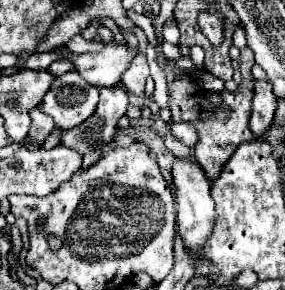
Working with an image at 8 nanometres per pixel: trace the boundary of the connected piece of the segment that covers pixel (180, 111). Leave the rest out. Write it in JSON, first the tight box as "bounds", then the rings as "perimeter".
{"bounds":[168,48,254,180],"perimeter":[[[242,48],[240,50],[240,72],[242,72],[242,84],[234,90],[222,90],[218,96],[230,110],[222,110],[210,102],[210,94],[202,88],[192,88],[192,76],[182,74],[184,78],[176,78],[174,82],[168,84],[168,108],[172,112],[172,120],[188,120],[194,124],[194,128],[200,132],[200,144],[194,148],[194,158],[200,162],[204,172],[208,174],[210,180],[220,174],[222,164],[232,156],[232,152],[238,148],[240,142],[250,140],[252,132],[248,132],[248,112],[250,112],[250,100],[252,100],[252,88],[254,88],[254,78],[252,78],[252,50]]]}

